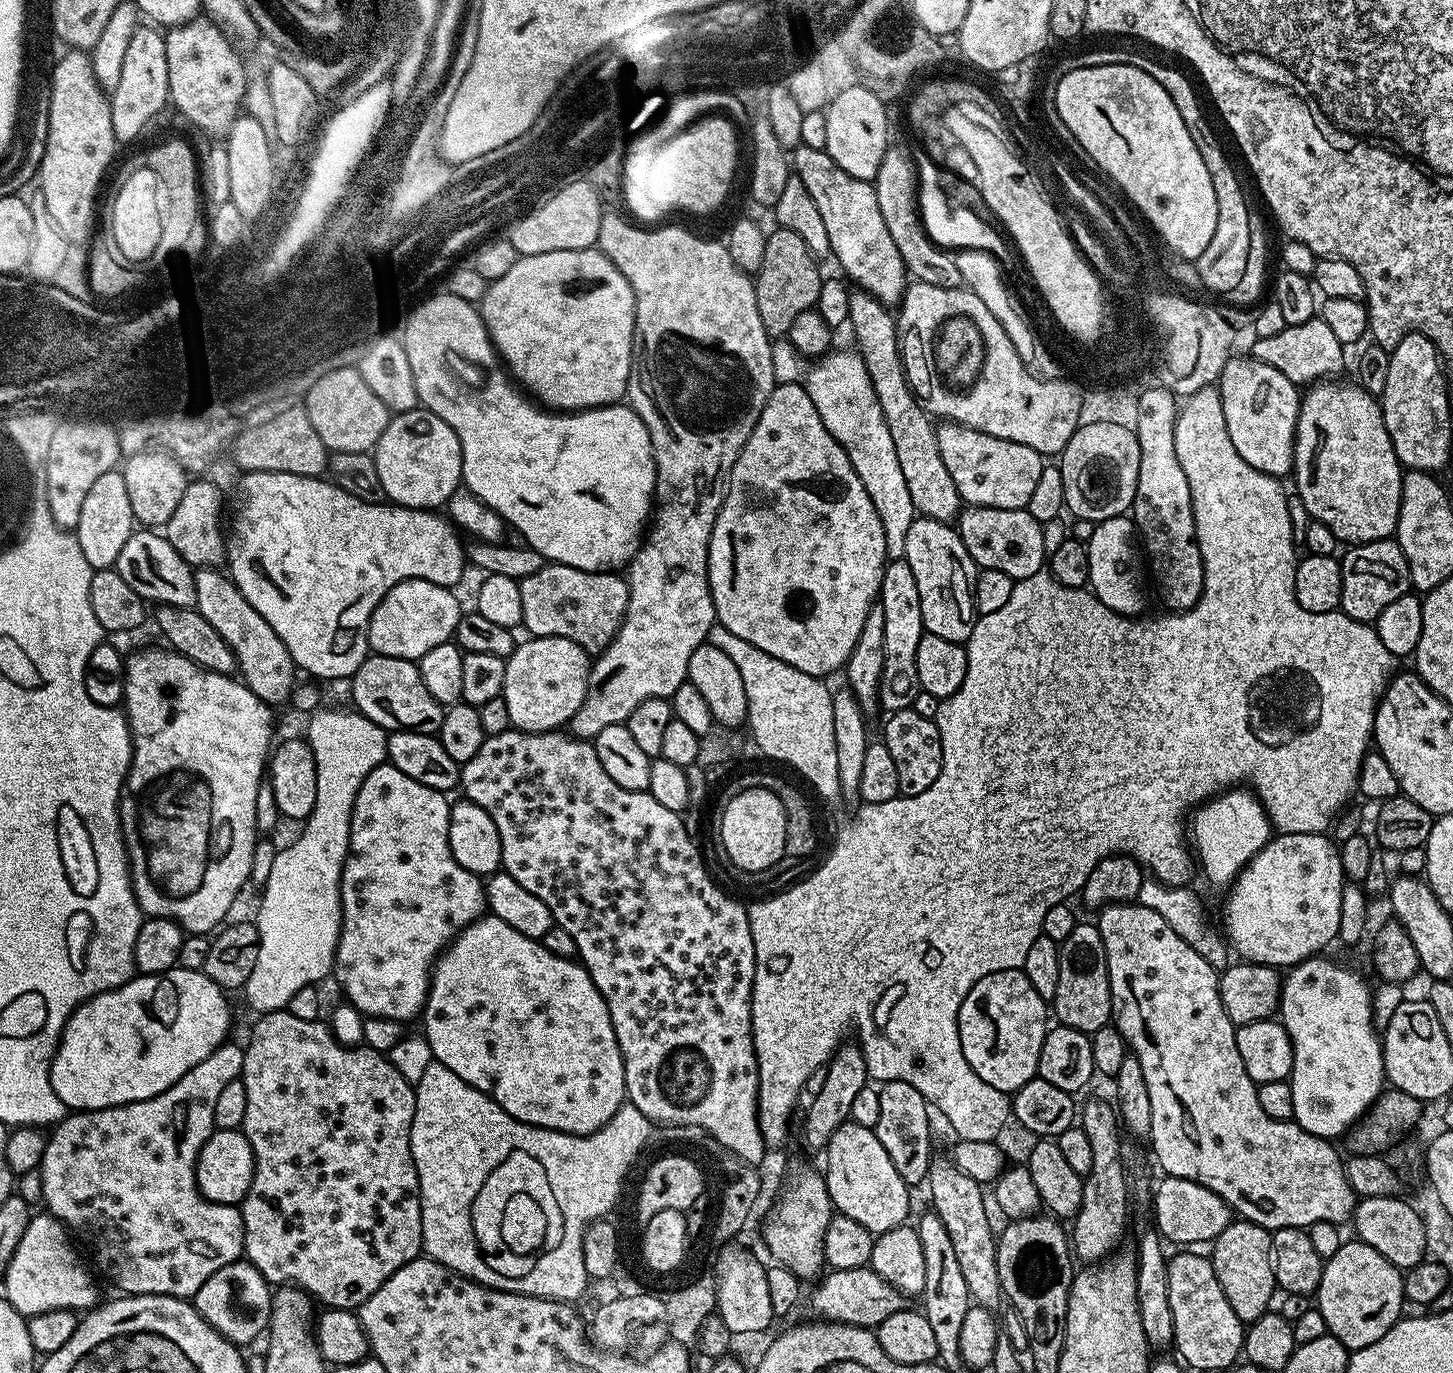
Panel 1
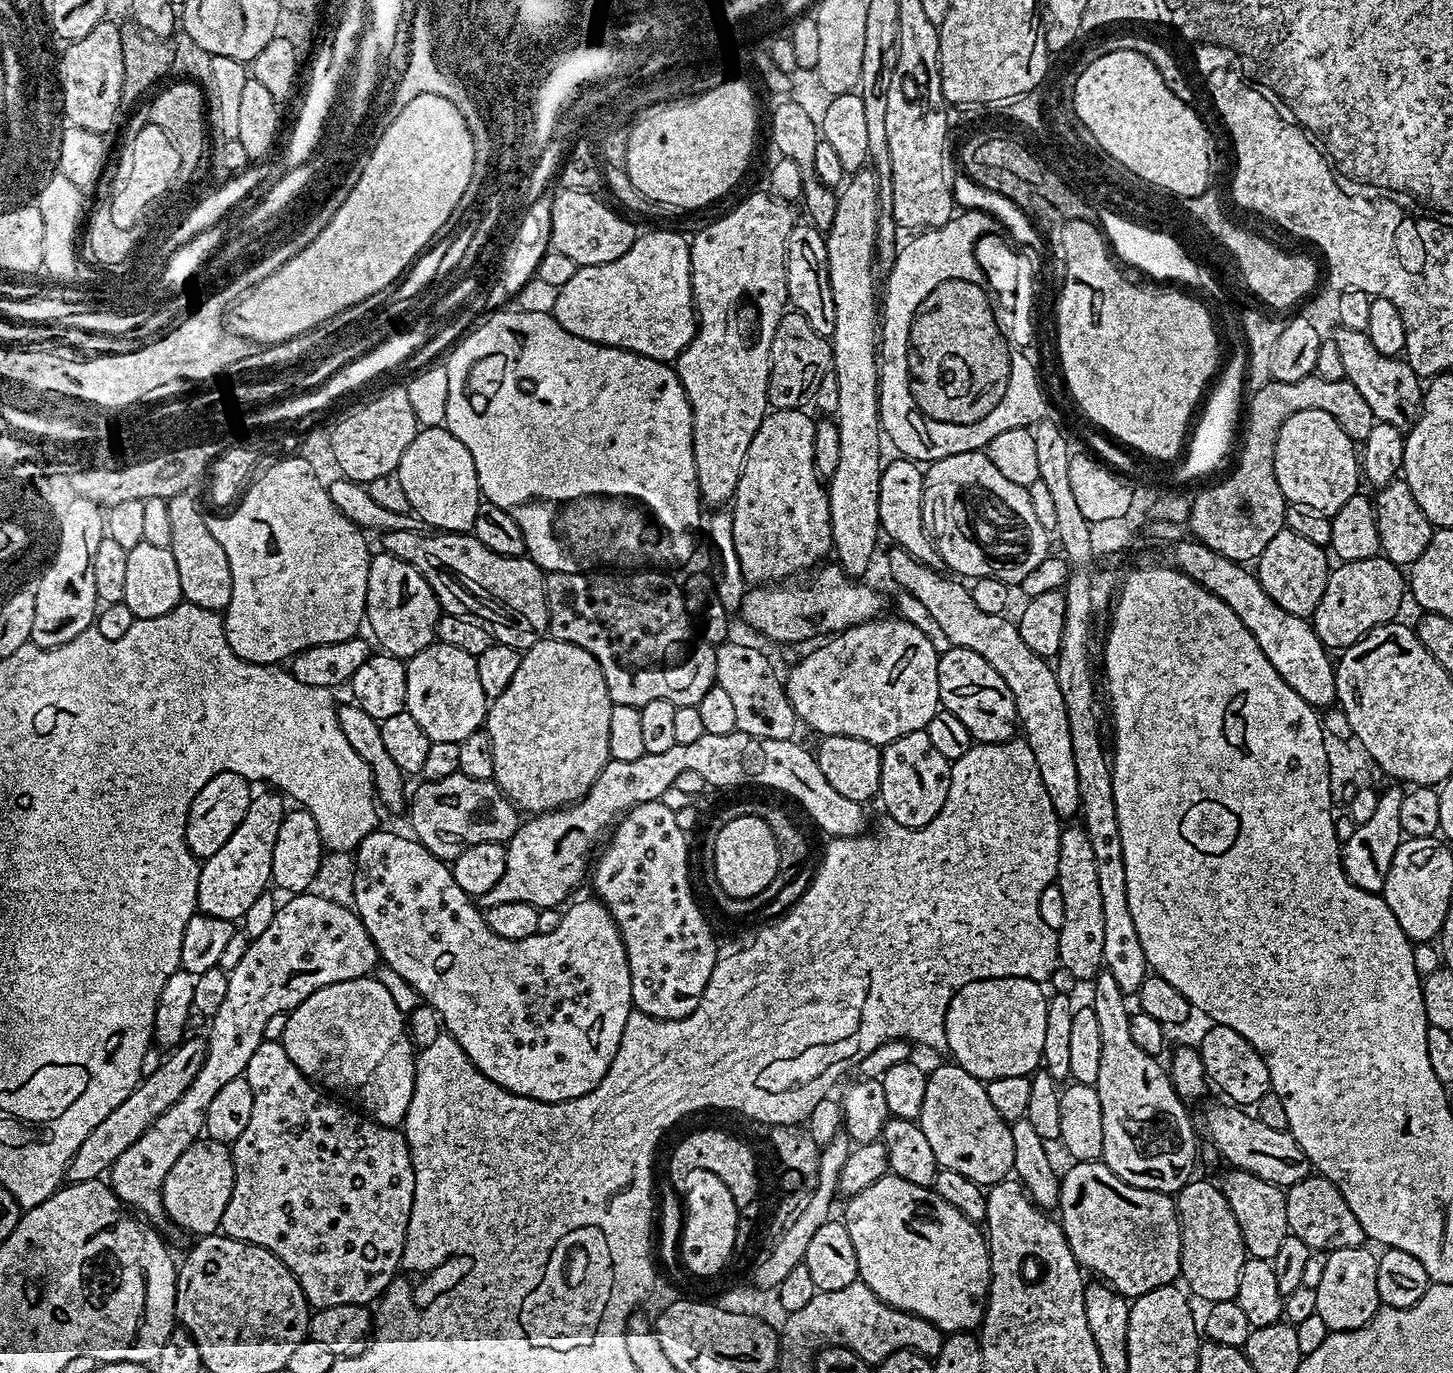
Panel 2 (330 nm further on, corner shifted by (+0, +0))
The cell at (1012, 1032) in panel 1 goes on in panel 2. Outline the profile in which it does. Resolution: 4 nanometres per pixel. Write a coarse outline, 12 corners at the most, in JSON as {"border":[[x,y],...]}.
{"border":[[975,980],[944,1016],[951,1059],[982,1082],[1044,1059],[1041,981]]}

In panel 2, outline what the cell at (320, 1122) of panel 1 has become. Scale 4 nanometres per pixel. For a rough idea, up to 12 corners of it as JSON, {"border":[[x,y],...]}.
{"border":[[263,1040],[223,1235],[313,1309],[400,1268],[414,1166]]}

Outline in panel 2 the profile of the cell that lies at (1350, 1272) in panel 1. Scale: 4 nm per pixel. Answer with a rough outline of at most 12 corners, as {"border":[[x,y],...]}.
{"border":[[1328,1253],[1316,1314],[1329,1332],[1366,1326],[1380,1311],[1378,1256]]}

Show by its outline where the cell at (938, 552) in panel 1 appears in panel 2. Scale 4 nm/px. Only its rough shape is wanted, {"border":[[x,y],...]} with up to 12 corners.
{"border":[[917,461],[883,465],[880,531],[928,568],[942,561],[924,525]]}

